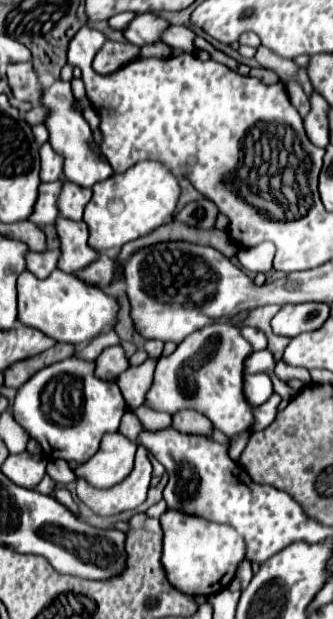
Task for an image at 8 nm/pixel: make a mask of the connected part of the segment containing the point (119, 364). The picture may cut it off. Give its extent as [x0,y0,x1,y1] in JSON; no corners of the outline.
[96,346,130,382]

